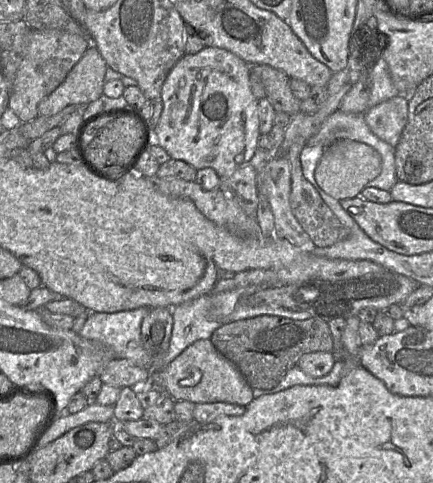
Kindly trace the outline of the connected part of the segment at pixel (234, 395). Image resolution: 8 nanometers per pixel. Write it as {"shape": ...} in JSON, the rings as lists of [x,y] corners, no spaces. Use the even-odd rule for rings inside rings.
{"shape":[[[210,339],[198,340],[188,346],[162,370],[151,374],[147,385],[161,389],[175,401],[185,400],[194,404],[224,402],[247,407],[254,399],[253,390],[240,370],[214,347]]]}

